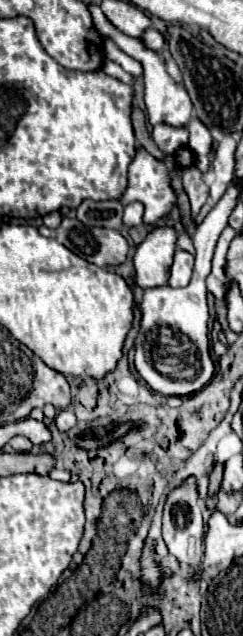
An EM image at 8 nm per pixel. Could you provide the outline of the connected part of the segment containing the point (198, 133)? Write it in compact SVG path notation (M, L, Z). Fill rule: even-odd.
M192 119L192 123L188 123L188 131L190 131L190 149L198 155L208 155L212 151L212 137L210 131L204 127L204 123L200 123L200 119Z

